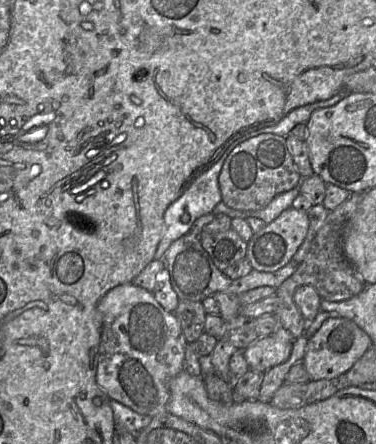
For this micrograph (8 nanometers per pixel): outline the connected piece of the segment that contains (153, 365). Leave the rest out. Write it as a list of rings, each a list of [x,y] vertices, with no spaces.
[[[132,283],[116,286],[100,300],[100,343],[96,382],[109,399],[133,411],[155,417],[167,413],[169,383],[183,371],[187,341],[174,313],[166,311],[153,293]]]

